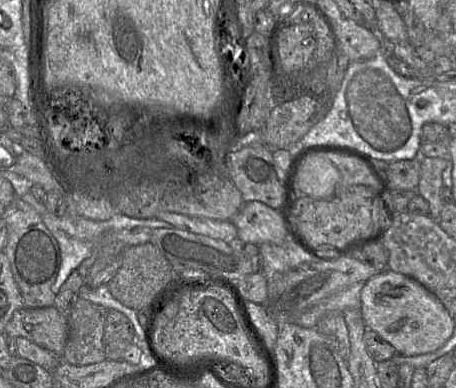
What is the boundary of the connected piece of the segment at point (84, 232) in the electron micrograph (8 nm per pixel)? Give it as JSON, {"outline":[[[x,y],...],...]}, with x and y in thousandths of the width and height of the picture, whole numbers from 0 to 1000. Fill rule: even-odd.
{"outline":[[[66,495],[44,505],[44,510],[66,526],[81,544],[99,582],[129,631],[134,678],[125,714],[112,742],[118,758],[127,755],[154,706],[169,693],[186,668],[200,660],[208,639],[217,634],[217,619],[228,603],[259,598],[270,590],[289,590],[294,585],[325,585],[331,590],[377,588],[373,577],[346,567],[344,562],[296,564],[279,559],[265,549],[252,549],[241,564],[230,570],[204,570],[178,554],[138,554],[127,559],[110,549],[101,528],[96,523],[86,523]]]}

